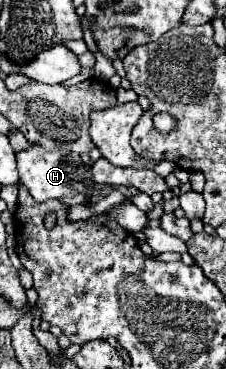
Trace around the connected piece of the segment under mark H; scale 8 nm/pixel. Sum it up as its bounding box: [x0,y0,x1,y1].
[17,146,95,208]

